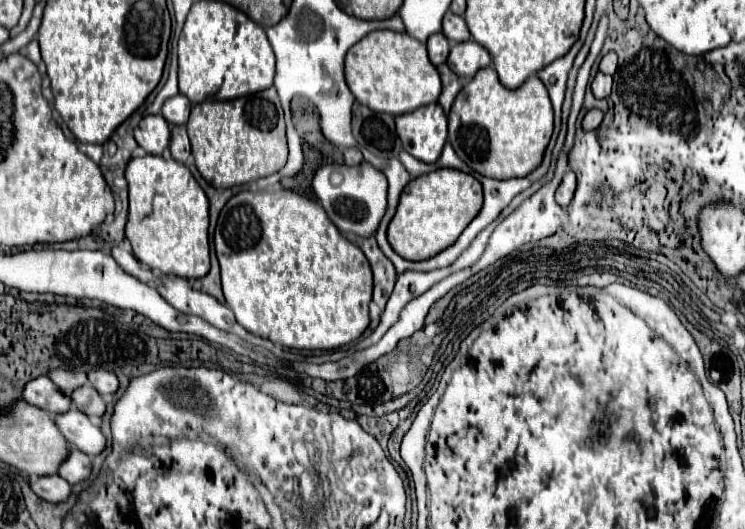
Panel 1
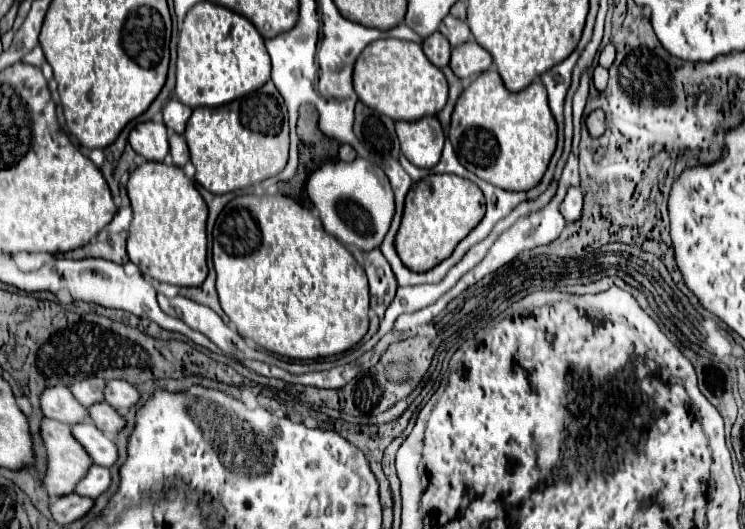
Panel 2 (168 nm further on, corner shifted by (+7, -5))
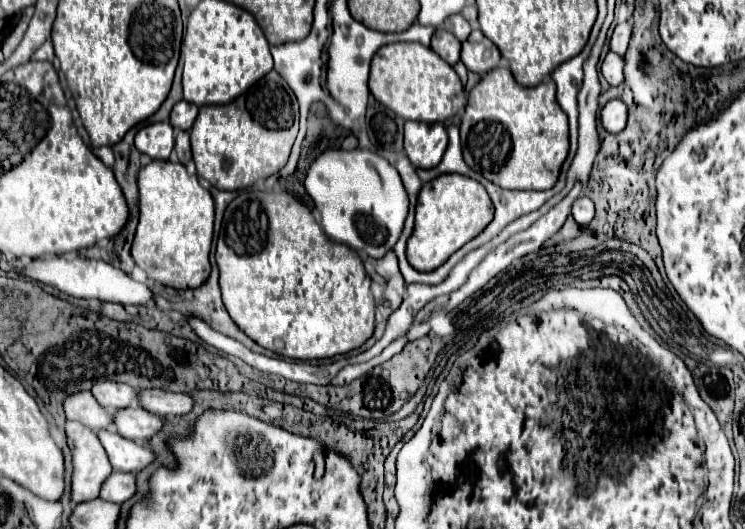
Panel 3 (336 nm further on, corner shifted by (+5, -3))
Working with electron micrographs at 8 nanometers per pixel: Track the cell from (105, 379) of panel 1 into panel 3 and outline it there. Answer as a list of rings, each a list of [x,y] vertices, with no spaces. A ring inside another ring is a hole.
[[[140,390],[142,406],[160,416],[186,416],[192,412],[194,400],[190,394],[172,394],[164,390]]]

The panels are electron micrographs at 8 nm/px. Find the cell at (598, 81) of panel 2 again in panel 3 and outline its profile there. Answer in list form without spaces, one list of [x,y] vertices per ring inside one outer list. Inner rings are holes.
[[[608,52],[602,62],[602,74],[610,86],[620,86],[624,82],[624,56]]]

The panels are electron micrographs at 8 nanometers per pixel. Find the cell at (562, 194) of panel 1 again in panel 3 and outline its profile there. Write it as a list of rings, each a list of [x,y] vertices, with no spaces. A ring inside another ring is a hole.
[[[580,196],[572,206],[572,216],[580,226],[588,226],[592,222],[592,218],[594,218],[594,212],[596,212],[594,202],[590,198],[586,198],[586,196]]]

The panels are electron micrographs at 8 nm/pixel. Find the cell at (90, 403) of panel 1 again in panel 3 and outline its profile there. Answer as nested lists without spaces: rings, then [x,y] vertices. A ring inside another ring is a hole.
[[[124,408],[116,412],[114,416],[114,426],[118,434],[124,438],[136,440],[136,442],[146,442],[150,440],[156,432],[162,430],[164,418],[148,412],[146,408]]]

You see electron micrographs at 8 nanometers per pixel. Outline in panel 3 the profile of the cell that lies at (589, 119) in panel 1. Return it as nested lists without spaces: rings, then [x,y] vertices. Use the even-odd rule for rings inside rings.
[[[620,98],[610,100],[604,106],[604,110],[600,112],[600,120],[602,120],[602,126],[608,132],[620,132],[620,130],[624,130],[626,120],[628,120],[628,106],[626,106],[626,102],[620,100]]]

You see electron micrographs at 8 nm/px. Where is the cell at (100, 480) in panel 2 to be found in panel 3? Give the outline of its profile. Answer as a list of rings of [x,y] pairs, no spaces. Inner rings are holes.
[[[114,472],[114,476],[110,476],[110,480],[106,480],[106,484],[102,486],[100,498],[122,504],[130,500],[134,494],[136,494],[136,476],[126,472]]]

